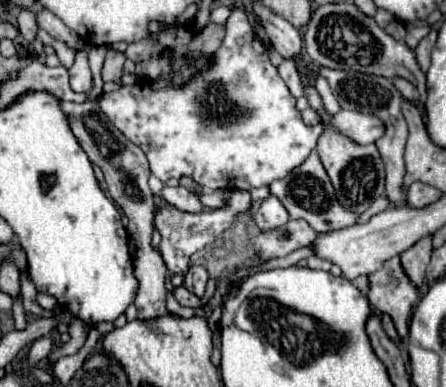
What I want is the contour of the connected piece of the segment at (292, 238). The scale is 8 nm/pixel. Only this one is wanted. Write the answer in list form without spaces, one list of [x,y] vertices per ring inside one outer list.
[[[288,220],[286,226],[280,226],[278,230],[260,232],[258,236],[254,236],[252,248],[256,250],[260,260],[272,260],[312,244],[314,238],[316,232],[306,220]]]

